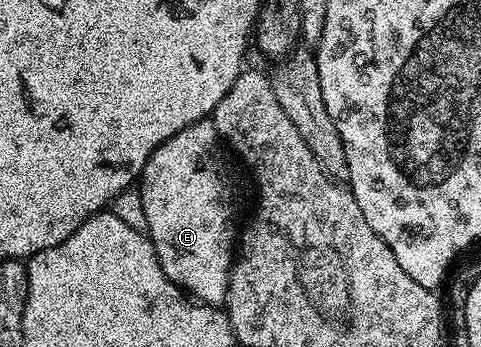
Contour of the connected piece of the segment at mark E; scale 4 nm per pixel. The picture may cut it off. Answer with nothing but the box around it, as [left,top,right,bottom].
[138,119,238,303]

